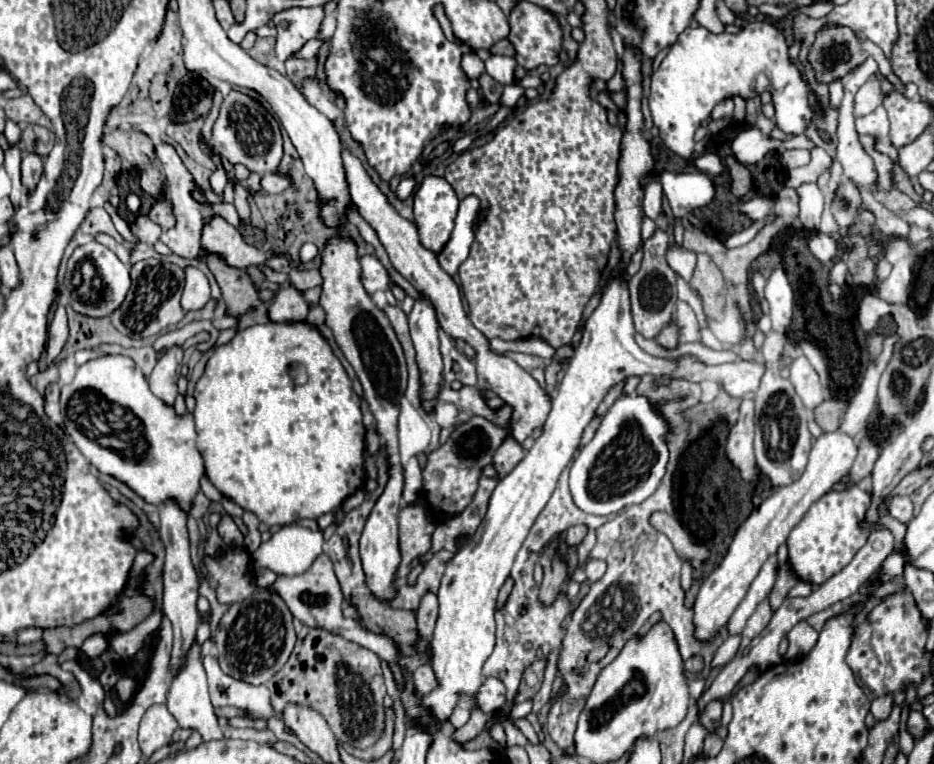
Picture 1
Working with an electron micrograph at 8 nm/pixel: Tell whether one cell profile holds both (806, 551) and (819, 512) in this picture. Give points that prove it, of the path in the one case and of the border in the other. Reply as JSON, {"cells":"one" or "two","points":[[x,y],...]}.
{"cells":"one","points":[[813,552],[811,542]]}

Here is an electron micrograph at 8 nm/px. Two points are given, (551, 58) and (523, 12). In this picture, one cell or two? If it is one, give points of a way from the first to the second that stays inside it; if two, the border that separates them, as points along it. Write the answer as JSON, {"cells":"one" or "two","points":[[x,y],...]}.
{"cells":"one","points":[[534,25]]}

